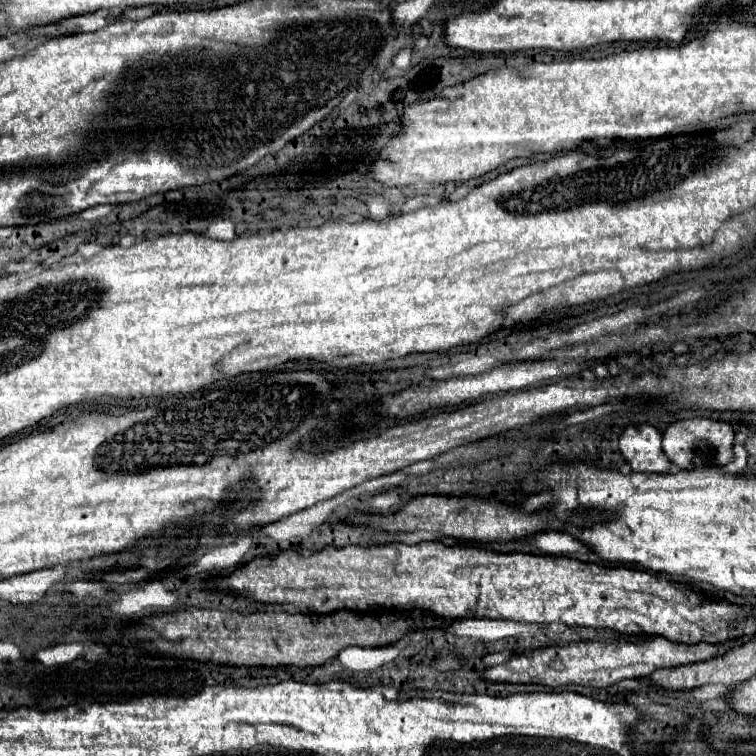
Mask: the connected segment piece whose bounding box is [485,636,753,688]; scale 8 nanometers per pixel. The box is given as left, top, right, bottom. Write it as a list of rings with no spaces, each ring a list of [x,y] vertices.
[[[651,636],[641,642],[615,642],[615,644],[601,644],[601,642],[571,642],[565,646],[549,646],[541,650],[533,650],[529,654],[511,656],[507,662],[499,666],[491,666],[485,670],[485,678],[491,682],[517,682],[517,684],[543,684],[543,686],[565,686],[565,684],[581,684],[593,688],[607,688],[617,684],[625,678],[647,678],[655,670],[661,668],[677,668],[701,660],[715,658],[727,652],[733,646],[745,644],[753,640],[753,636],[733,638],[725,644],[685,644],[685,642],[671,642],[663,636]]]

